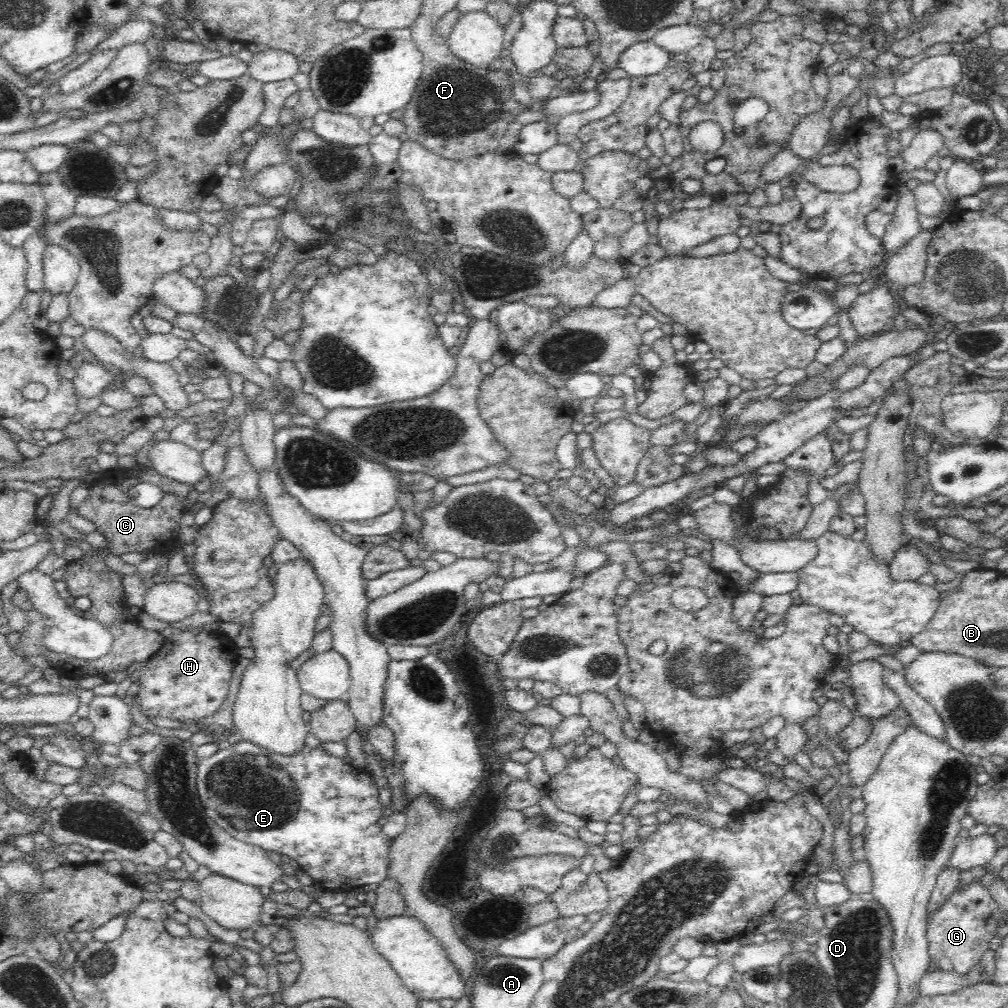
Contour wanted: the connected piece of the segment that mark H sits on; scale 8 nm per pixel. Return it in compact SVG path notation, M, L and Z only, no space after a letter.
M217 627L174 630L142 670L137 695L146 718L202 720L216 714L229 694L236 666L241 659L238 650L233 640Z

